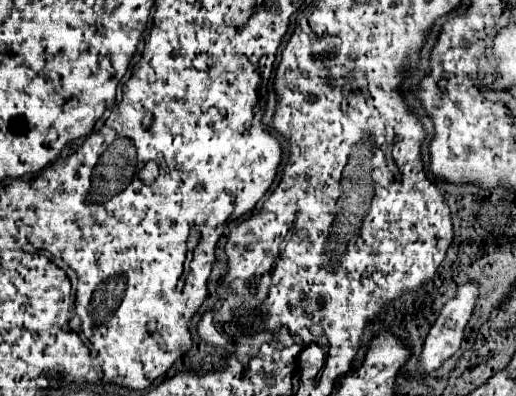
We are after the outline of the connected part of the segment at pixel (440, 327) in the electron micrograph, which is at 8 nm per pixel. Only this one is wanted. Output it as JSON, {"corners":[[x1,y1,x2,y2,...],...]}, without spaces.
{"corners":[[467,283,459,289,459,293,441,309,441,315,429,329,419,365,425,373,435,371,443,365,461,345,463,341,463,327,467,325,473,305,477,299,477,287,473,283]]}

